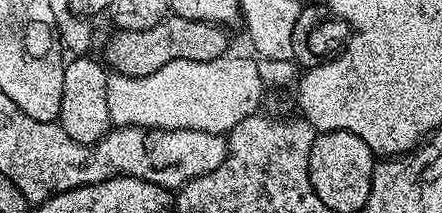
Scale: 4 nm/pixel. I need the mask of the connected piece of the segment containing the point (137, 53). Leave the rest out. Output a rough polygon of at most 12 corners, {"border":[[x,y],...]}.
{"border":[[167,16],[118,30],[104,62],[129,78],[172,60],[211,62],[227,27]]}

